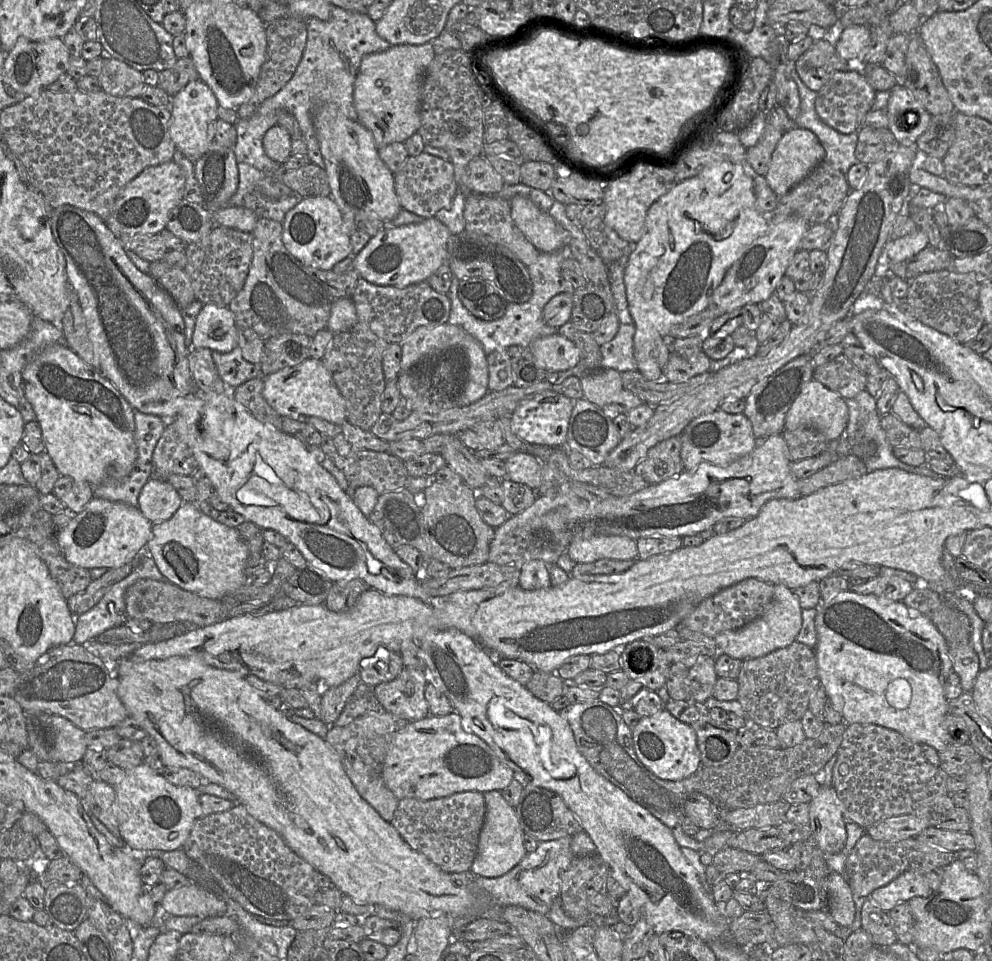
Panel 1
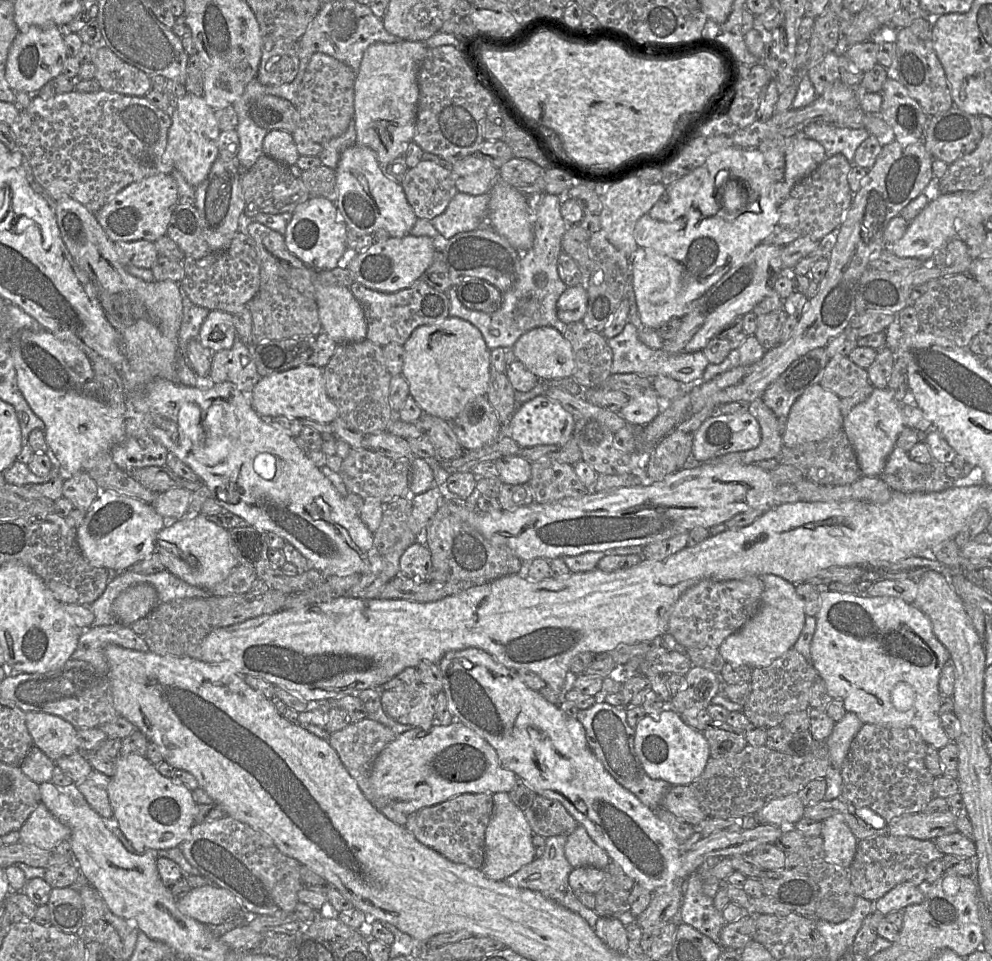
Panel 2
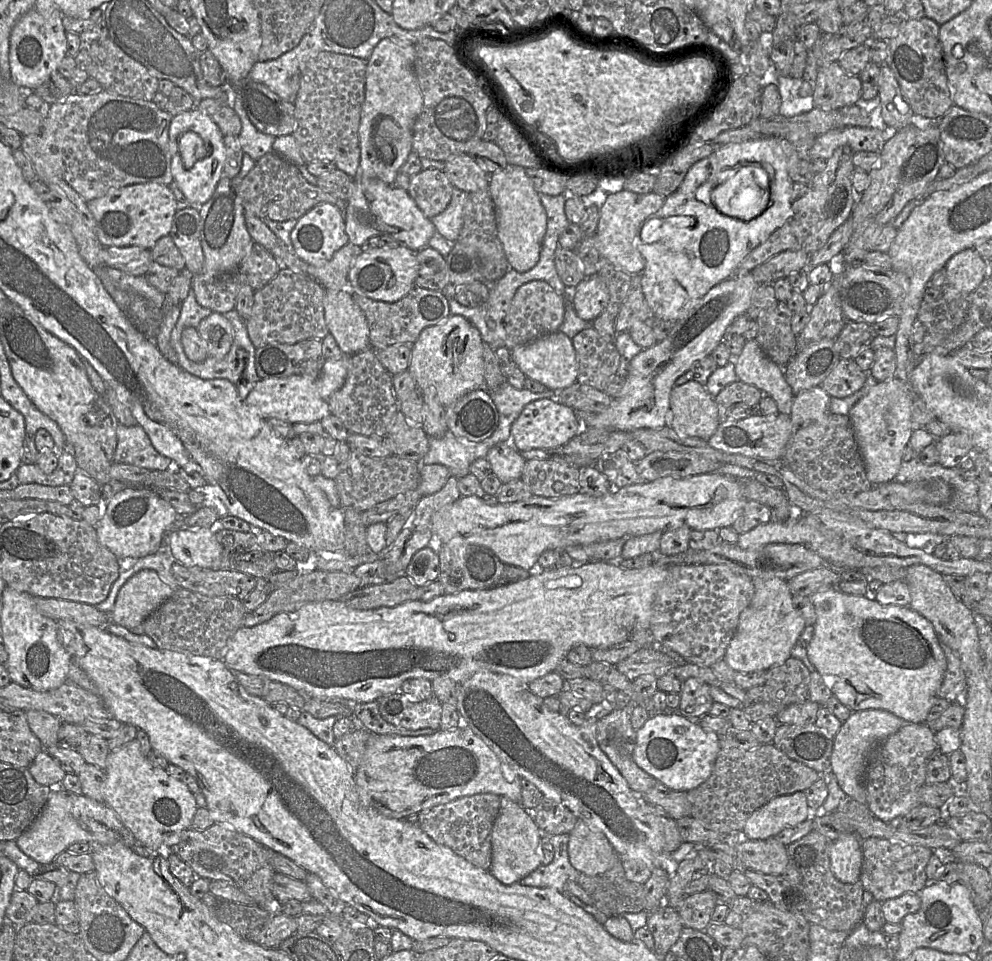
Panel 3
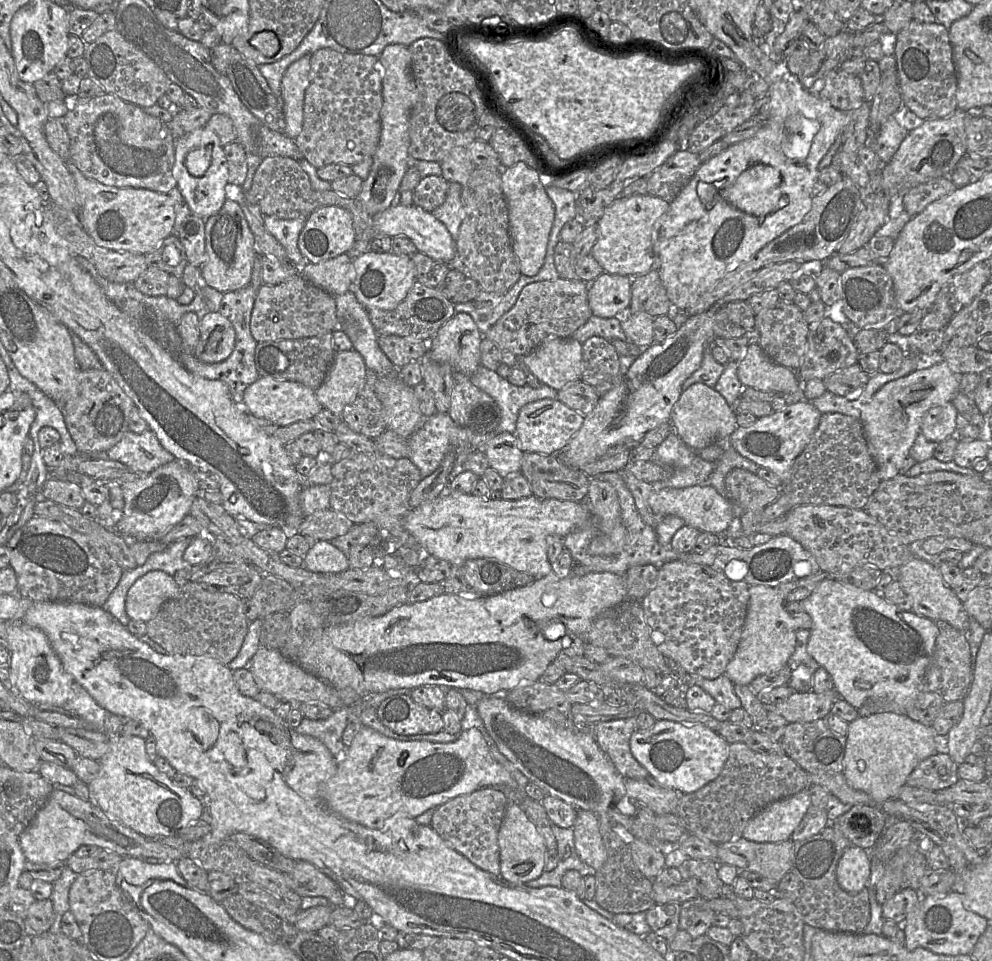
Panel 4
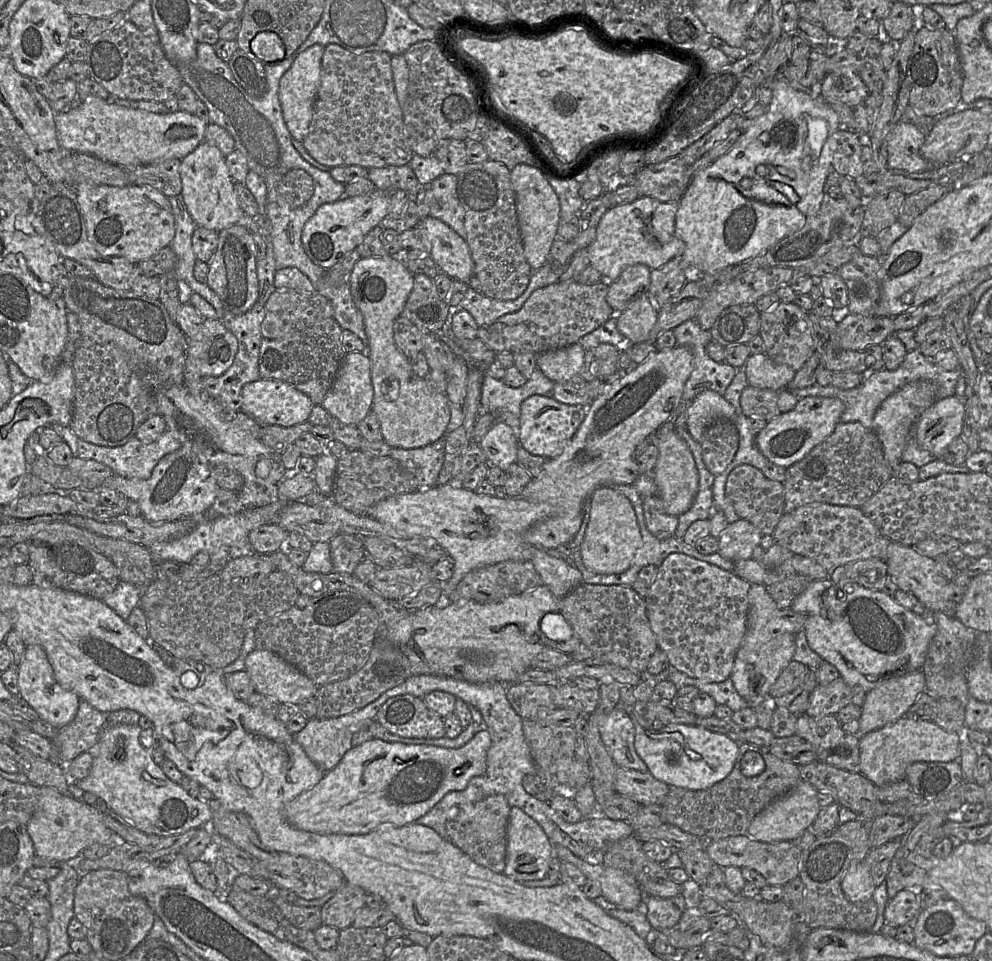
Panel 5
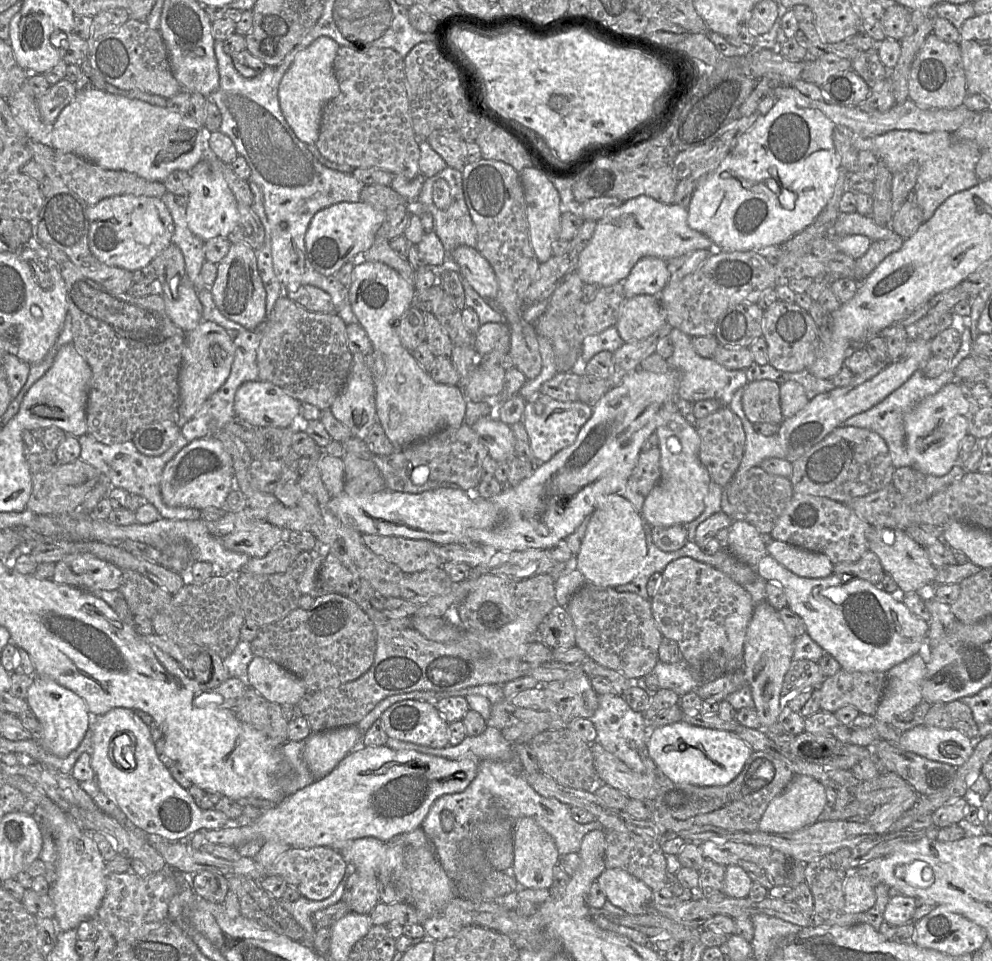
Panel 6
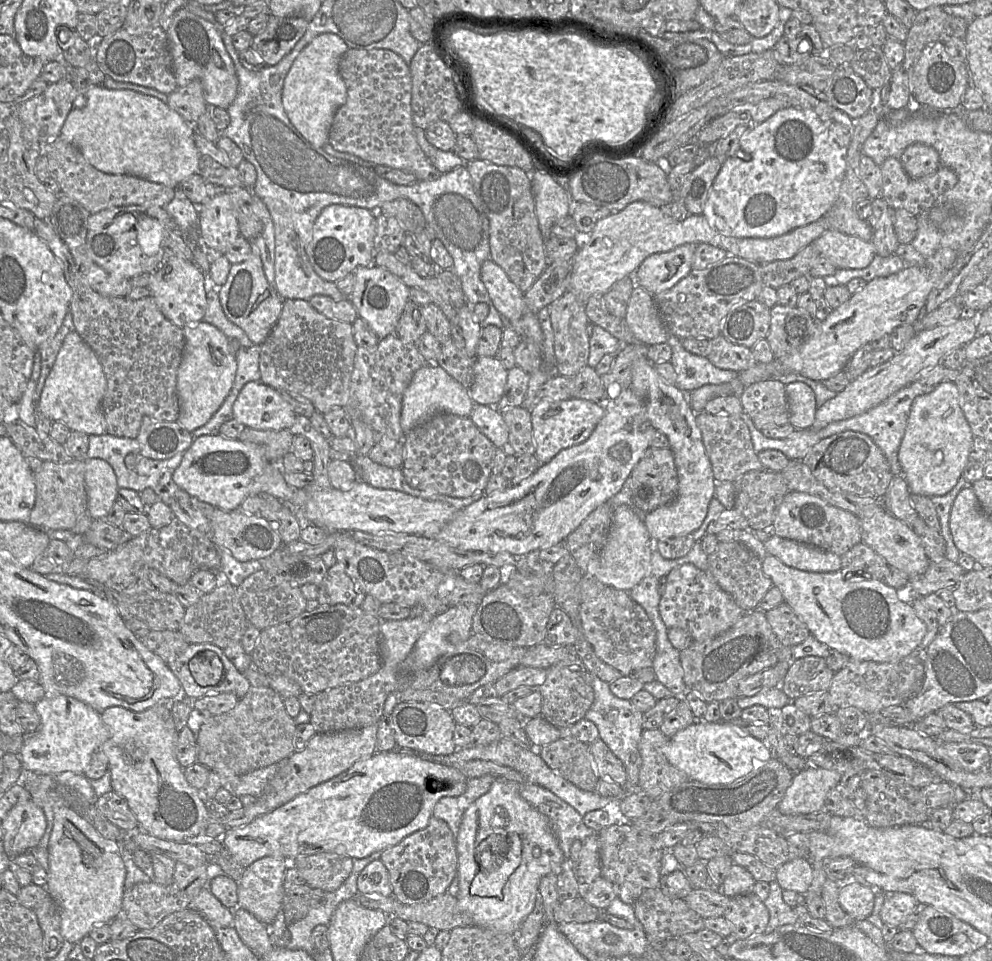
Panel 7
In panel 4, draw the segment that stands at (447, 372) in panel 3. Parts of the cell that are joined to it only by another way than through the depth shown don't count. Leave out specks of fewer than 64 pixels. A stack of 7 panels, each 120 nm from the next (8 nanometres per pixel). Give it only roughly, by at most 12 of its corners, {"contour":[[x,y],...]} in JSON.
{"contour":[[456,313],[428,343],[428,356],[471,377],[483,335]]}

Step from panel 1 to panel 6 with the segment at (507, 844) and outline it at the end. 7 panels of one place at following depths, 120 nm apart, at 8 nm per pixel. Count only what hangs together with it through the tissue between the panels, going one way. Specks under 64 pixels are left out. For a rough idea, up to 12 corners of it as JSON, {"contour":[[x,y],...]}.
{"contour":[[530,817],[513,825],[517,882],[549,889],[559,853]]}

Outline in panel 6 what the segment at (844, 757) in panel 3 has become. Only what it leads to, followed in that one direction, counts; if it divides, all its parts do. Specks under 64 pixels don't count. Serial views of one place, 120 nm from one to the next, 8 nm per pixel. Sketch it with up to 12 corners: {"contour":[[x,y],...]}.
{"contour":[[921,725],[896,746],[959,768],[974,743],[956,729]]}

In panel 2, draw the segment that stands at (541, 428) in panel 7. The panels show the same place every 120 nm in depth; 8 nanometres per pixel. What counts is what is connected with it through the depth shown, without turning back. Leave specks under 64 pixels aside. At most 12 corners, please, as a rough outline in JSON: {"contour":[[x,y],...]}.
{"contour":[[537,396],[501,426],[522,448],[564,444],[575,418]]}

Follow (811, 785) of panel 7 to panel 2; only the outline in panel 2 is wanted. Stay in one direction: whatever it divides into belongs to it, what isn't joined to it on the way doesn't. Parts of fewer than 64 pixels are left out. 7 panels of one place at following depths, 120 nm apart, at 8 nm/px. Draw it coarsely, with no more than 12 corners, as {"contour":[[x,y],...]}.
{"contour":[[797,794],[775,798],[755,814],[760,824],[792,827],[804,817]]}

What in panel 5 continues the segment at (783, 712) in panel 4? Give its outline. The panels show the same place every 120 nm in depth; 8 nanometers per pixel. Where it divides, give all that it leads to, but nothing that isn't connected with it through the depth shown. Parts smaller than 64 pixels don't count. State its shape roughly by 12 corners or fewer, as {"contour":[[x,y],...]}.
{"contour":[[839,677],[817,685],[805,714],[836,715],[843,707],[862,707],[868,692]]}

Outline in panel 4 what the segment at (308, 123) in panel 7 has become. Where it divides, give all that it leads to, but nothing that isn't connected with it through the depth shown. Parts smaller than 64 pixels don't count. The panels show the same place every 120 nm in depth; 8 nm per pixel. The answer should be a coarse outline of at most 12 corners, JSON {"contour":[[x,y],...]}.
{"contour":[[311,55],[282,78],[285,134],[295,140],[304,121]]}

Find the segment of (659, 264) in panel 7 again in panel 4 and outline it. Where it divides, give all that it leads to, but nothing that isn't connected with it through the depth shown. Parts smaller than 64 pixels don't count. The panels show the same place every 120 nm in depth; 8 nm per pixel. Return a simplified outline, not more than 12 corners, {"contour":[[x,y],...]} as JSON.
{"contour":[[603,272],[588,285],[592,315],[619,317],[632,278]]}

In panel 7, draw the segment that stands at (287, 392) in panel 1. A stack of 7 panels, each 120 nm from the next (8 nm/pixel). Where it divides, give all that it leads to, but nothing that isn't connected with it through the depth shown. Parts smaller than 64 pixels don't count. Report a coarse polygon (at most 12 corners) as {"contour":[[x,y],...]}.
{"contour":[[244,385],[232,411],[255,430],[289,430],[296,418],[280,392]]}

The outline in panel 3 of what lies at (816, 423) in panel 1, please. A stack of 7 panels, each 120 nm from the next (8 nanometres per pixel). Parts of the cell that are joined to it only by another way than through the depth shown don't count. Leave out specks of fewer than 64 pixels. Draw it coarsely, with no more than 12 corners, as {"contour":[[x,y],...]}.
{"contour":[[821,386],[797,394],[796,430],[825,421],[831,397]]}

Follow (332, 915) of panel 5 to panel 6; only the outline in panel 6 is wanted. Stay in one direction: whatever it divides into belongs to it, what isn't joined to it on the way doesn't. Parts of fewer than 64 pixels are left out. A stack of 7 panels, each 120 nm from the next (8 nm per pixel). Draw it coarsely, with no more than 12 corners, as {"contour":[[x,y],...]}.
{"contour":[[356,871],[341,901],[369,914],[379,903],[376,876]]}

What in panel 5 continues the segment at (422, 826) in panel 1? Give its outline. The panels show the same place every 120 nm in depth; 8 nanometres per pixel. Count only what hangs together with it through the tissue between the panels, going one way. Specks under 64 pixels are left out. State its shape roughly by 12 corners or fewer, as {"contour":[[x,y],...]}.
{"contour":[[496,794],[460,806],[448,838],[503,873],[509,803]]}

